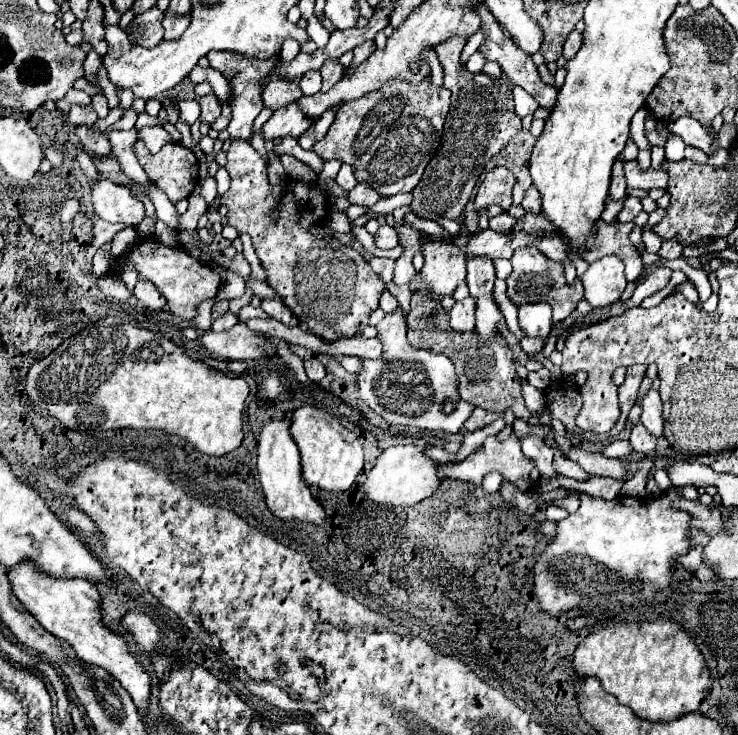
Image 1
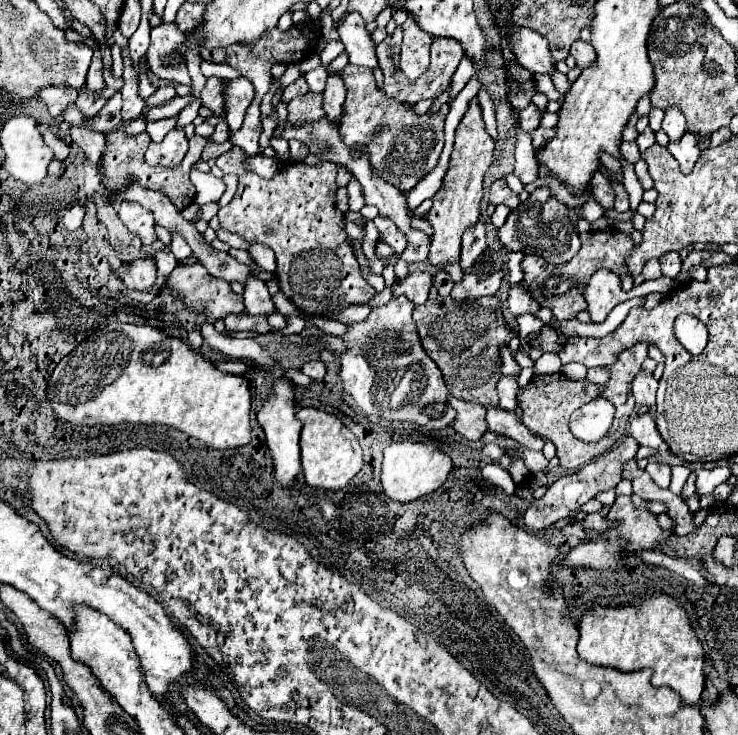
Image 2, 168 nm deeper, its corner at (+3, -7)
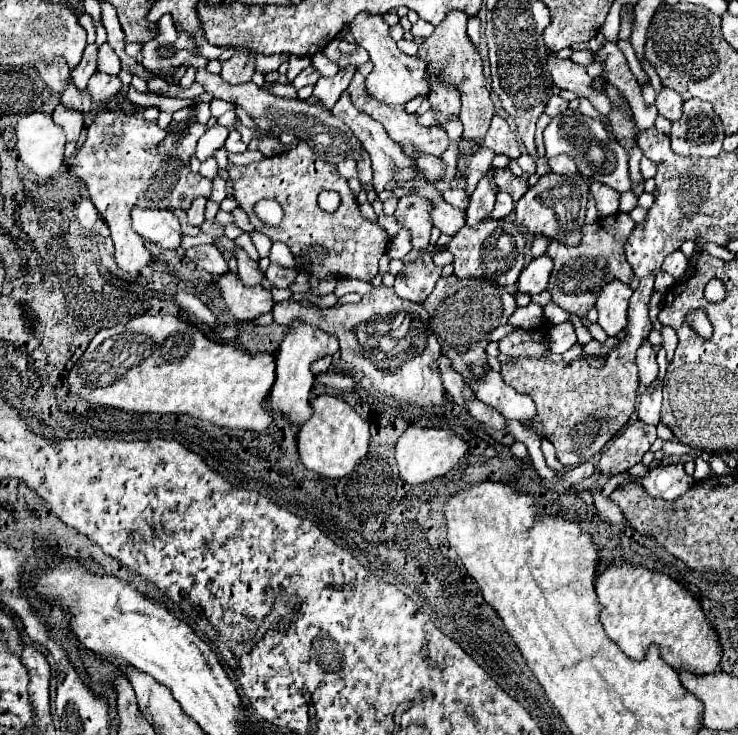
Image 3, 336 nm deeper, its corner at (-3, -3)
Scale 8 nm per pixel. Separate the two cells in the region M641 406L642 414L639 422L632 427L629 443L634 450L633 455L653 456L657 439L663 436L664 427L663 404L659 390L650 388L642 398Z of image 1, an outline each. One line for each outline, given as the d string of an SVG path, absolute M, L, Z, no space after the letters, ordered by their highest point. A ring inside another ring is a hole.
M650 388L642 398L641 406L642 414L639 422L644 424L652 438L660 439L663 436L664 419L662 417L663 404L659 390Z
M642 422L633 425L629 443L634 450L633 455L639 457L653 456L654 449L657 446L657 440L648 434L647 428Z

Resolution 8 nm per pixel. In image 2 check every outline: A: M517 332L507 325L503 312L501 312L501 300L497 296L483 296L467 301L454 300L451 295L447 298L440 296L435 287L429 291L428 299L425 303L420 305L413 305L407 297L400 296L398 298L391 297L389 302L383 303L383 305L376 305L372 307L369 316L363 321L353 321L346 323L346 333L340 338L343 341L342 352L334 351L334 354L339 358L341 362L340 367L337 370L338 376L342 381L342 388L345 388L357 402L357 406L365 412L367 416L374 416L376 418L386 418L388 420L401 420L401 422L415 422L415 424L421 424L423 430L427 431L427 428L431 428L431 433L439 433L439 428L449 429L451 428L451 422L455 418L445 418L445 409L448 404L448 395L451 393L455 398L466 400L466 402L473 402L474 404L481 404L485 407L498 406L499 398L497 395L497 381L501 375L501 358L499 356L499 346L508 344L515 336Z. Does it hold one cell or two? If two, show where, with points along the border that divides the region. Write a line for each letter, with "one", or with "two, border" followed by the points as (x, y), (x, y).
A: two, border (415, 305), (411, 317), (420, 343), (440, 371), (450, 392)

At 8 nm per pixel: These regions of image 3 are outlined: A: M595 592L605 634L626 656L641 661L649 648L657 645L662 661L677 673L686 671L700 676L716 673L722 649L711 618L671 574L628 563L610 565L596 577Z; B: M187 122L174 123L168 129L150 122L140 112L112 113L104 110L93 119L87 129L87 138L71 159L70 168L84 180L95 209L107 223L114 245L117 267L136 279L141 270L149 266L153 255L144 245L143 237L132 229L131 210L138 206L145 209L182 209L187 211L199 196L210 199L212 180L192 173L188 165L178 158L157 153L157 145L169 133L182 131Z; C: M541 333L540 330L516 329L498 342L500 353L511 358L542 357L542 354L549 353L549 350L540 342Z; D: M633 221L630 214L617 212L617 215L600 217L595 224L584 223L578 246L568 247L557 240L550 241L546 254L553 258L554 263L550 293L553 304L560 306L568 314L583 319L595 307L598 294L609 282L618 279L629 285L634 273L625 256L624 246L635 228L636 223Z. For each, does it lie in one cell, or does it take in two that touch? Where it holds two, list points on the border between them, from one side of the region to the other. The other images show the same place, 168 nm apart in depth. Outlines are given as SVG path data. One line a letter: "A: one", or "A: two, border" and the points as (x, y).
A: one
B: one
C: one
D: one

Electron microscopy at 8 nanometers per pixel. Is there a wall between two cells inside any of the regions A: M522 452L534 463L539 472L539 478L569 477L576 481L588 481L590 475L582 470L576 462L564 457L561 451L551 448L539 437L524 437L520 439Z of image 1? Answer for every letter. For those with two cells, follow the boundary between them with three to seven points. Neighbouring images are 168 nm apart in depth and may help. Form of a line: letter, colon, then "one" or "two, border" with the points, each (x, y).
A: two, border (555, 449), (553, 452), (554, 468), (559, 475)

